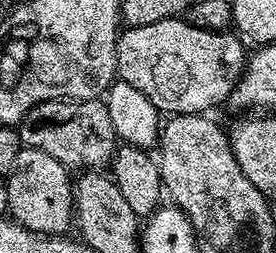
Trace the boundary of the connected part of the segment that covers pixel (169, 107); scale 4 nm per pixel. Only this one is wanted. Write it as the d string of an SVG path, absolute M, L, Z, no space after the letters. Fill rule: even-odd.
M178 16L176 18L164 18L155 24L143 24L142 26L130 26L122 29L117 35L117 78L122 82L131 84L132 87L137 88L139 92L147 96L151 100L151 104L160 111L162 115L172 116L174 114L205 114L206 112L213 112L220 102L228 103L230 101L232 92L237 86L237 82L241 79L241 74L245 70L247 61L246 43L242 41L236 33L226 32L224 30L204 30L203 28L195 28L184 17Z

